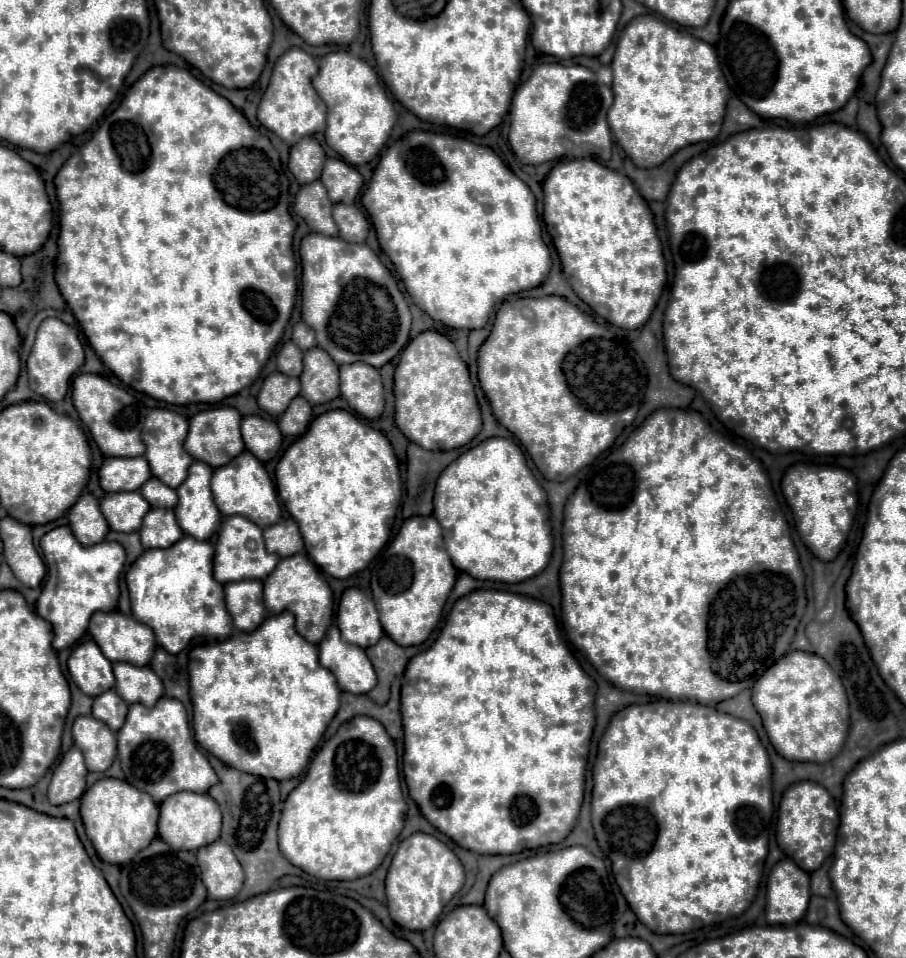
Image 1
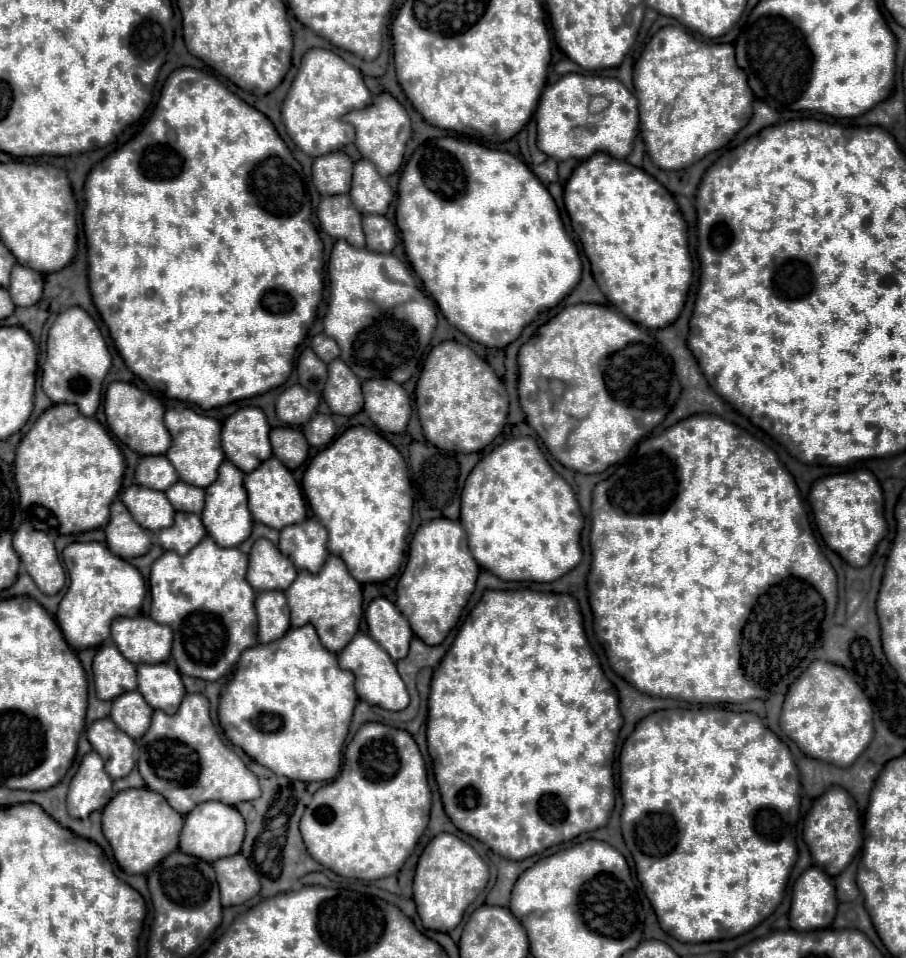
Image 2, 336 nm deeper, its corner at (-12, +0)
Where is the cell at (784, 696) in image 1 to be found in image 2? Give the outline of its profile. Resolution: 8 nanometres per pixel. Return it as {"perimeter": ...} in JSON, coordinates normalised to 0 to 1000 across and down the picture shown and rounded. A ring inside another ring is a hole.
{"perimeter":[[[901,689],[872,716],[863,737],[863,764],[894,789],[921,800],[938,800],[965,768],[962,735],[938,701],[929,695]]]}

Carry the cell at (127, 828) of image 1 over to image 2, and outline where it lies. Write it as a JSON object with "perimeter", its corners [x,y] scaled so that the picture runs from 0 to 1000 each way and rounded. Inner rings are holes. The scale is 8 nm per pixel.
{"perimeter":[[[146,823],[130,827],[113,846],[113,868],[124,883],[130,904],[141,912],[161,912],[172,900],[181,898],[196,885],[196,873],[203,854],[185,841],[185,837],[163,823]]]}

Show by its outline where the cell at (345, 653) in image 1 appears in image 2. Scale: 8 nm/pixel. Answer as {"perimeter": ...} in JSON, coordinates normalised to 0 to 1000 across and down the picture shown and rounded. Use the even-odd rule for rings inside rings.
{"perimeter":[[[393,662],[389,670],[373,683],[373,691],[375,697],[386,699],[393,706],[393,722],[400,731],[426,741],[446,741],[450,737],[453,727],[437,699],[437,693],[433,691],[433,687],[428,687],[428,681],[419,676],[408,664]]]}

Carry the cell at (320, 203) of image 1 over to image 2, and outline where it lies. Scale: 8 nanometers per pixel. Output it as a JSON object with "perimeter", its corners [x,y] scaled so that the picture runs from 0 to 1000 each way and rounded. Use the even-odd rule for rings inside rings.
{"perimeter":[[[384,203],[358,205],[349,223],[355,240],[362,246],[389,253],[389,257],[404,255],[400,242],[400,223],[389,215]]]}

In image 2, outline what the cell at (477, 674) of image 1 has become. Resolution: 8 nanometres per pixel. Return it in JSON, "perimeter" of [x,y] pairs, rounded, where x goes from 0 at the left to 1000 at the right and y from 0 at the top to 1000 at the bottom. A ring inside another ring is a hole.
{"perimeter":[[[536,616],[532,626],[514,645],[514,651],[508,653],[499,676],[492,681],[486,695],[479,699],[472,729],[470,770],[490,846],[503,860],[503,864],[534,879],[543,889],[561,898],[578,898],[583,894],[600,889],[607,883],[629,879],[645,868],[664,864],[678,843],[678,825],[681,817],[677,812],[677,797],[679,793],[683,794],[679,791],[680,770],[689,752],[682,741],[682,722],[667,706],[662,691],[656,687],[642,649],[645,645],[638,635],[638,628],[629,620],[603,620],[592,616]]]}

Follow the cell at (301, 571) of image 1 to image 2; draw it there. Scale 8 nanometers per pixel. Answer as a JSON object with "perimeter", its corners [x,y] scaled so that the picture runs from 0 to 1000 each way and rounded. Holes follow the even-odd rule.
{"perimeter":[[[364,580],[358,589],[358,593],[351,599],[344,599],[340,595],[331,595],[327,608],[316,616],[316,624],[318,624],[318,633],[320,633],[320,643],[322,643],[322,653],[336,653],[336,651],[344,651],[355,668],[355,672],[366,678],[369,683],[373,683],[393,662],[397,647],[400,647],[400,610],[393,608],[386,599],[384,593],[380,591],[377,582]]]}

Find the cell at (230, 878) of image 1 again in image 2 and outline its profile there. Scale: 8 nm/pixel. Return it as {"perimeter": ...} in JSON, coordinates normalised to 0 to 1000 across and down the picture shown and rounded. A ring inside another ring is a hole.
{"perimeter":[[[267,891],[238,898],[236,908],[243,925],[245,946],[269,944],[287,931],[287,916]]]}

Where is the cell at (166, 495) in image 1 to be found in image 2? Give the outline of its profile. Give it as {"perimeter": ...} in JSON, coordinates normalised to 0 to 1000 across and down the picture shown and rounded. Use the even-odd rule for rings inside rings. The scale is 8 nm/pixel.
{"perimeter":[[[201,501],[190,505],[183,511],[183,518],[194,532],[214,534],[214,537],[221,537],[225,532],[225,511],[221,511],[219,507],[208,507]]]}

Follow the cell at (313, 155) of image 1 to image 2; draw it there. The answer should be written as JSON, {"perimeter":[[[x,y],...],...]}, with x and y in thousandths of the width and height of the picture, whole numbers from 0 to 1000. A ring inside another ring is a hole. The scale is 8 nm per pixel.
{"perimeter":[[[366,159],[349,165],[344,171],[349,198],[355,205],[384,203],[389,194],[389,173],[391,169],[380,159]]]}

